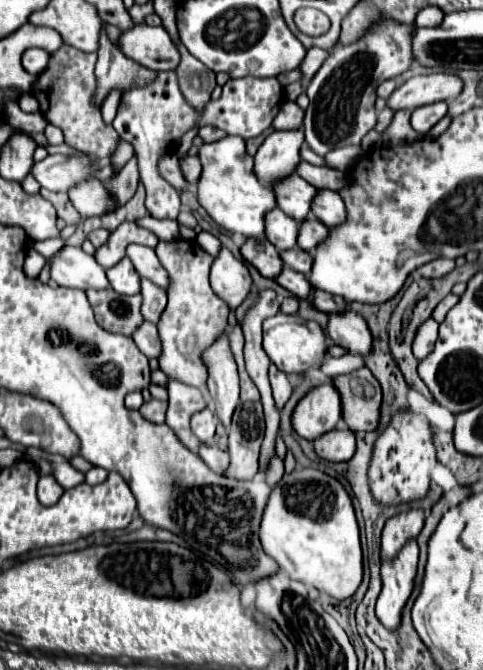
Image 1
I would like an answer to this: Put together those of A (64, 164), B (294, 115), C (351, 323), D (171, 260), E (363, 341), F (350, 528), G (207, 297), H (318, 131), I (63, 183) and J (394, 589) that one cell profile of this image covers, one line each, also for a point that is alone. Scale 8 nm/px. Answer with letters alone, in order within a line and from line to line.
A I
B
C E
D G
F
H
J

